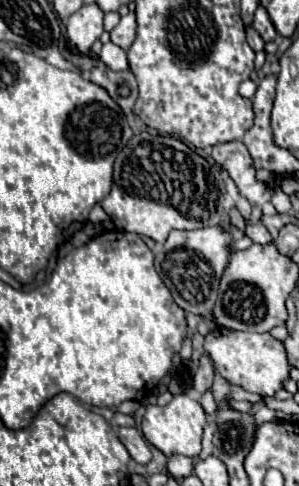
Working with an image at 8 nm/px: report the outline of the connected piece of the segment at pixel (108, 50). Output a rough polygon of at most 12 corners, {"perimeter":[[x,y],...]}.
{"perimeter":[[112,42],[102,46],[100,60],[110,70],[128,68],[126,52]]}

